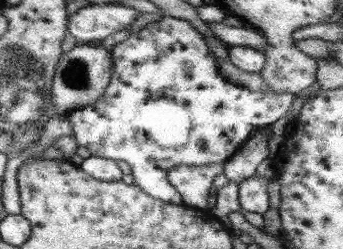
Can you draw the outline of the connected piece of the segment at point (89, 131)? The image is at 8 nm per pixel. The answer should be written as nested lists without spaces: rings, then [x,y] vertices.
[[[162,16],[159,21],[148,23],[136,33],[129,34],[123,41],[116,43],[109,49],[109,52],[112,57],[112,71],[104,94],[99,99],[96,99],[94,103],[79,110],[70,111],[67,114],[67,118],[71,124],[72,136],[75,138],[76,144],[85,147],[91,156],[127,163],[131,170],[132,183],[139,187],[145,195],[149,195],[153,199],[158,199],[163,203],[183,205],[179,192],[175,191],[175,188],[168,182],[166,175],[170,169],[178,165],[203,167],[204,165],[213,165],[214,163],[224,163],[255,133],[258,127],[266,127],[277,121],[279,117],[283,117],[293,101],[293,95],[289,93],[250,90],[231,84],[223,79],[219,74],[219,68],[216,66],[214,56],[203,41],[201,34],[196,31],[191,23],[175,17]]]

